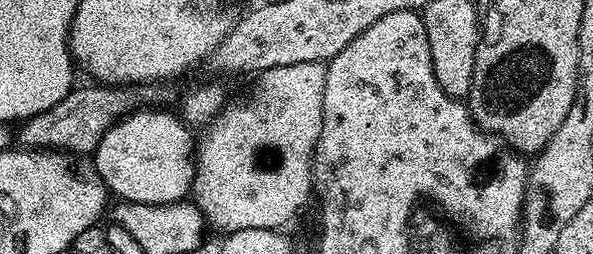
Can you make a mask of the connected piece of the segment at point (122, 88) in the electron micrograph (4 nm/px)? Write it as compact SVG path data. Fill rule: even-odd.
M134 85L75 86L52 109L25 120L16 133L16 143L22 149L49 149L69 153L71 156L89 156L98 147L108 128L119 119L139 110L139 88Z

